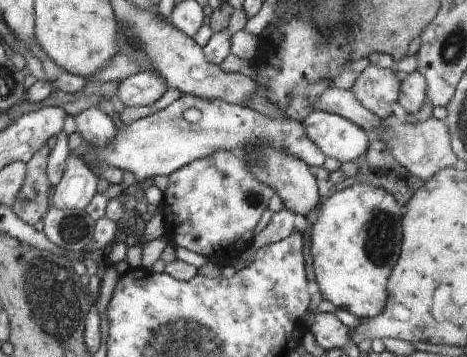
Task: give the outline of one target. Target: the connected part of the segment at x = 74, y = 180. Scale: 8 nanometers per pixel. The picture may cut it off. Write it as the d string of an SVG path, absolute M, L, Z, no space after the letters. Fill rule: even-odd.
M70 151L65 170L56 185L52 204L59 209L83 209L98 193L99 177L84 164L77 151Z

